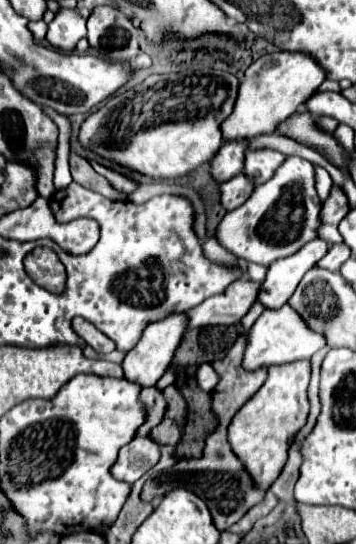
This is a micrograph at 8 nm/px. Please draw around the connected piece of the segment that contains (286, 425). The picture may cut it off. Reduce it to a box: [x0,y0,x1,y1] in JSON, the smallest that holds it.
[228,361,310,489]

